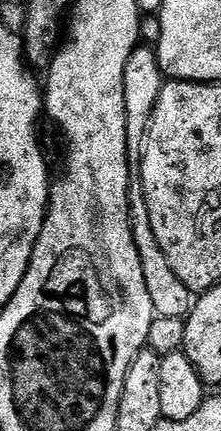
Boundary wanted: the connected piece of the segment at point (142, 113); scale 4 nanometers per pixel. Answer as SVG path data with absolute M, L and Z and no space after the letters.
M140 45L130 53L130 61L126 61L126 77L124 92L126 93L126 133L128 134L128 164L130 165L130 189L128 190L128 211L132 215L132 232L138 245L138 257L142 257L142 277L146 281L146 290L150 292L150 305L154 305L157 315L162 317L178 317L184 319L192 311L194 292L182 285L178 273L170 269L170 261L166 253L158 245L158 237L154 237L154 229L150 229L150 209L146 209L146 193L142 189L140 170L144 134L150 125L150 117L154 113L154 105L158 101L158 93L162 93L166 82L164 71L160 68L159 54L151 46Z

